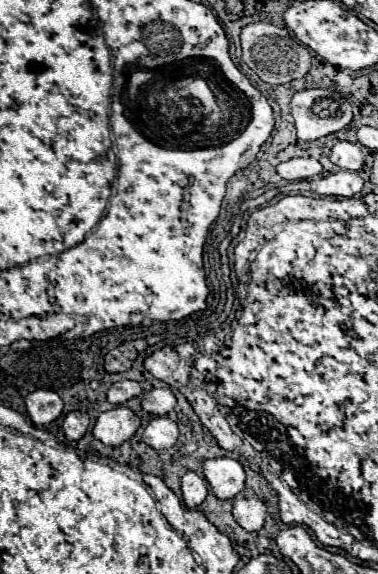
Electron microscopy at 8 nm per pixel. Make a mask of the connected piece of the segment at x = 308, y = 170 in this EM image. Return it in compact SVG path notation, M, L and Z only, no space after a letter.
M299 157L299 159L289 159L285 163L277 165L277 173L285 181L299 181L299 179L311 179L323 171L321 163L311 159L311 157Z

